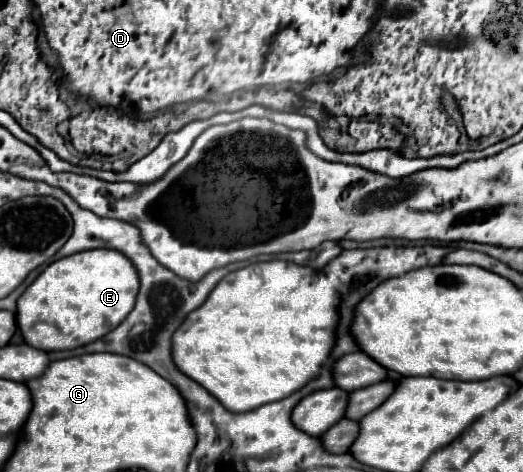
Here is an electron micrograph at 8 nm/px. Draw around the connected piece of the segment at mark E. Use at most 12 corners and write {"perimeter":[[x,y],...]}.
{"perimeter":[[113,249],[47,265],[17,299],[41,351],[83,347],[133,309],[139,277]]}

